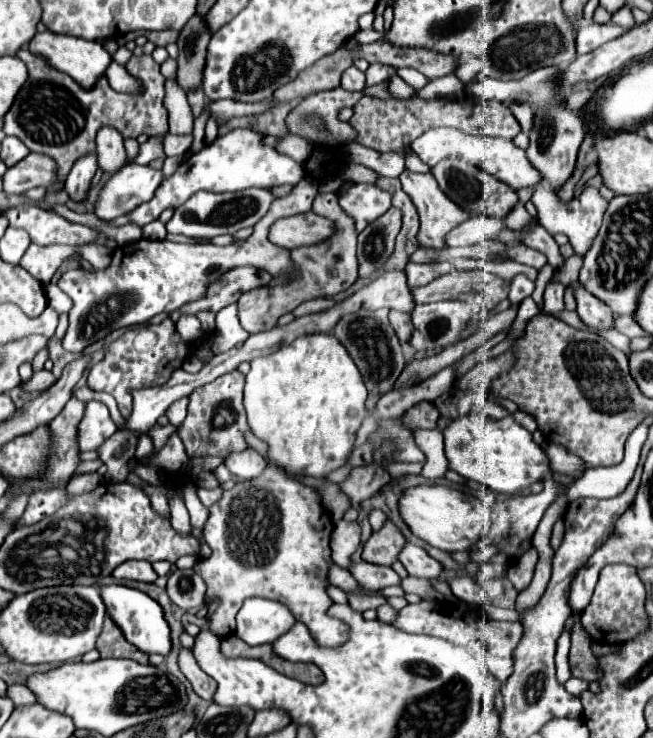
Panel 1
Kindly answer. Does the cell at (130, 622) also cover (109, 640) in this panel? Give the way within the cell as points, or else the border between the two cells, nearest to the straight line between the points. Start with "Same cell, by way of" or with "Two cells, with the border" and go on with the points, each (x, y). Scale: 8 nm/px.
Two cells, with the border (107, 614), (110, 614), (114, 623), (122, 628), (124, 637), (132, 645), (135, 645), (140, 651), (149, 655)

